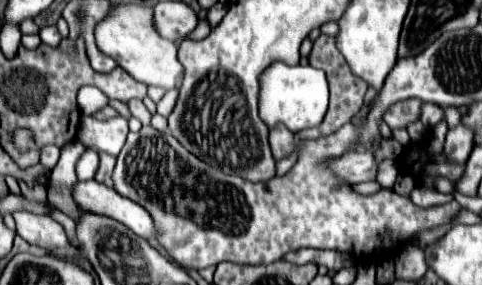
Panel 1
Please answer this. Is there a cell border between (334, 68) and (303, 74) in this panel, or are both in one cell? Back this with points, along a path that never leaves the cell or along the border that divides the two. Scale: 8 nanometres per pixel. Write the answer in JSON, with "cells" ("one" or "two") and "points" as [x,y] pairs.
{"cells":"two","points":[[295,134],[298,131],[320,125],[329,107],[329,83],[326,74],[323,69],[312,67],[309,64]]}

